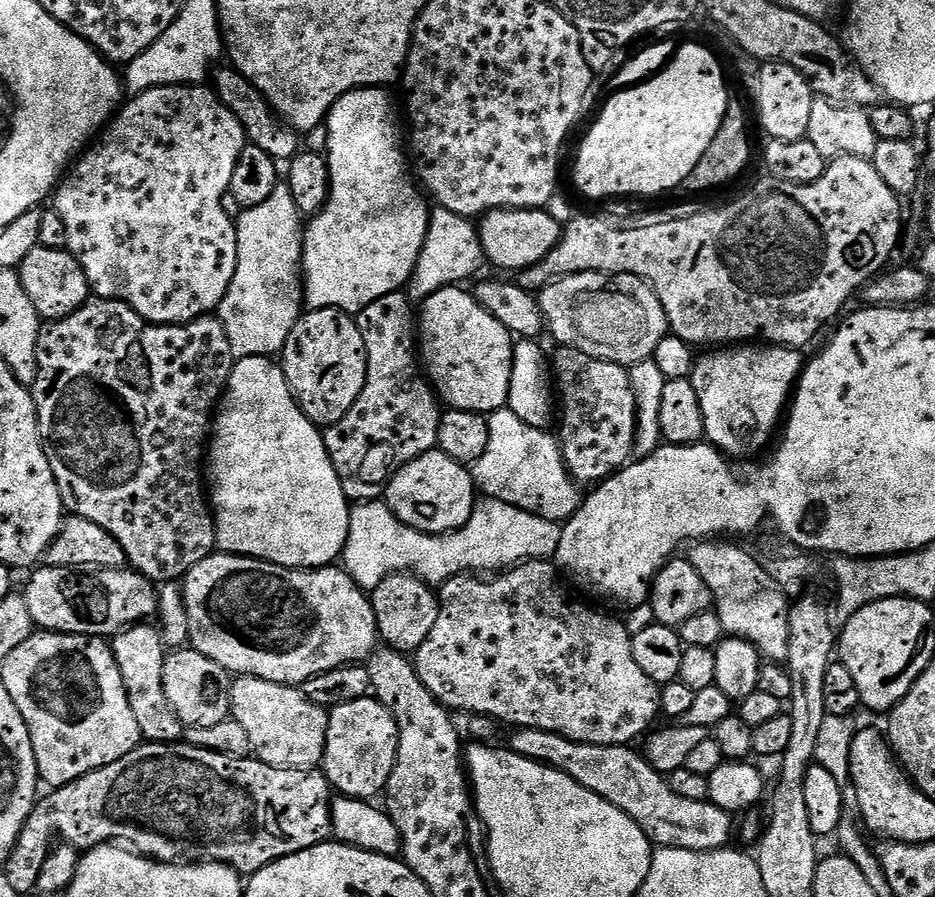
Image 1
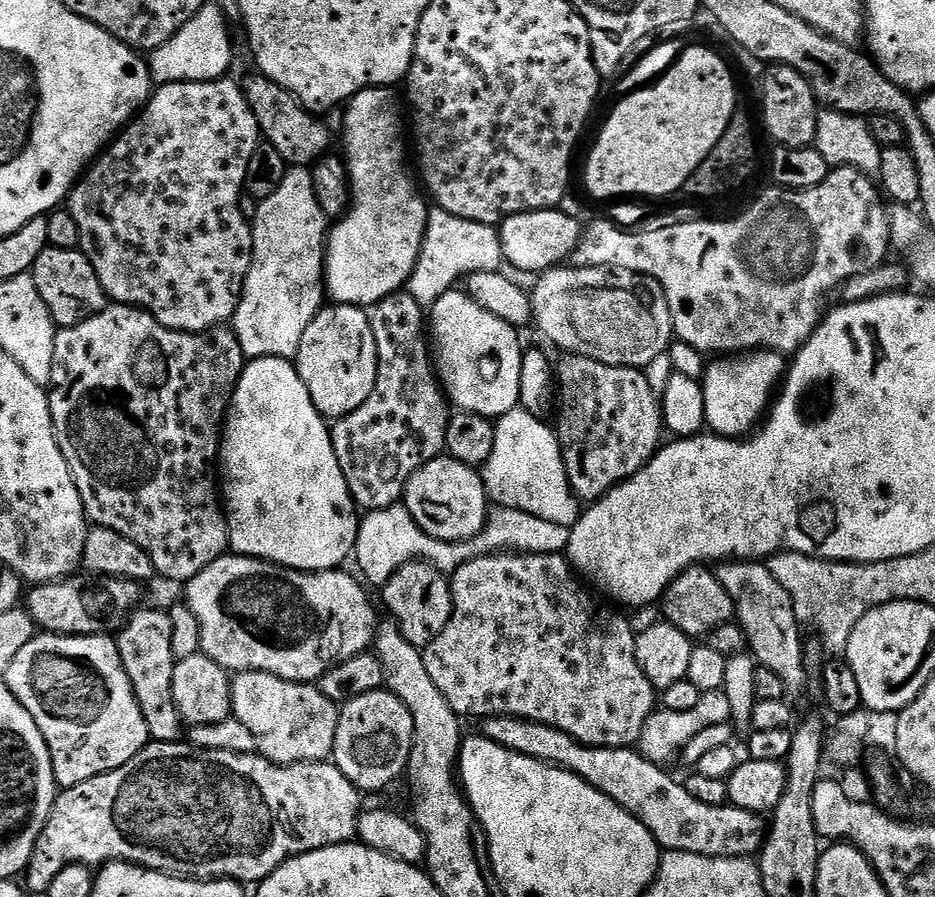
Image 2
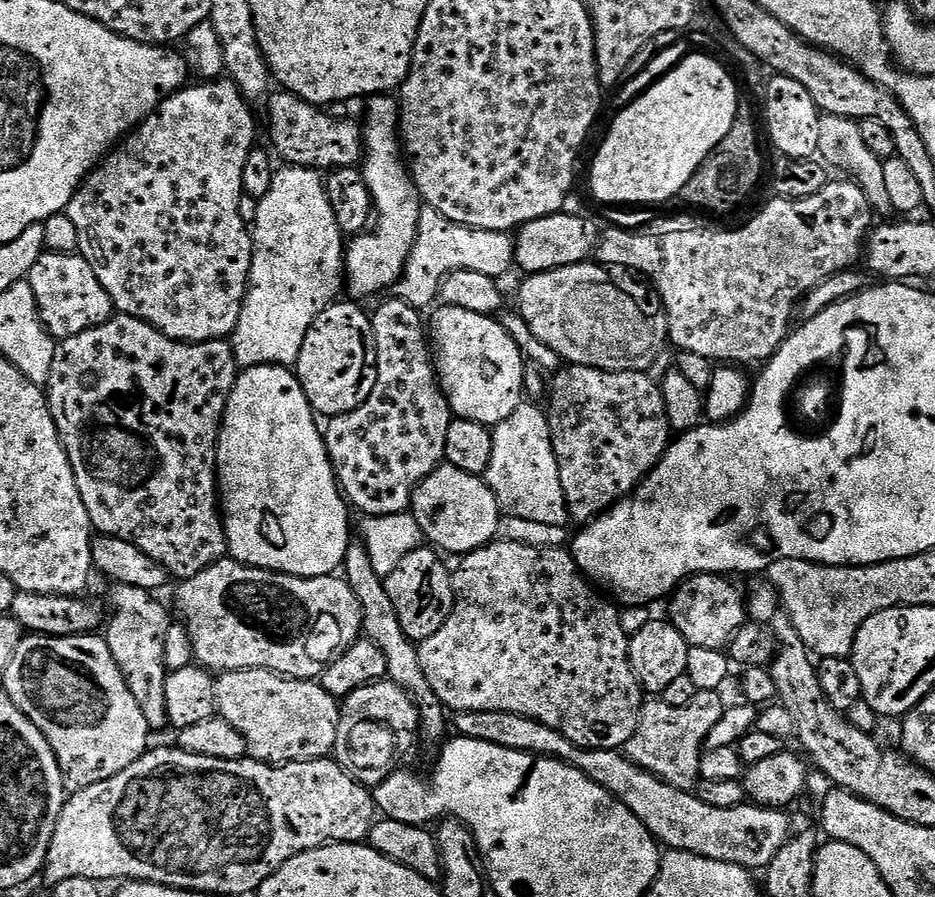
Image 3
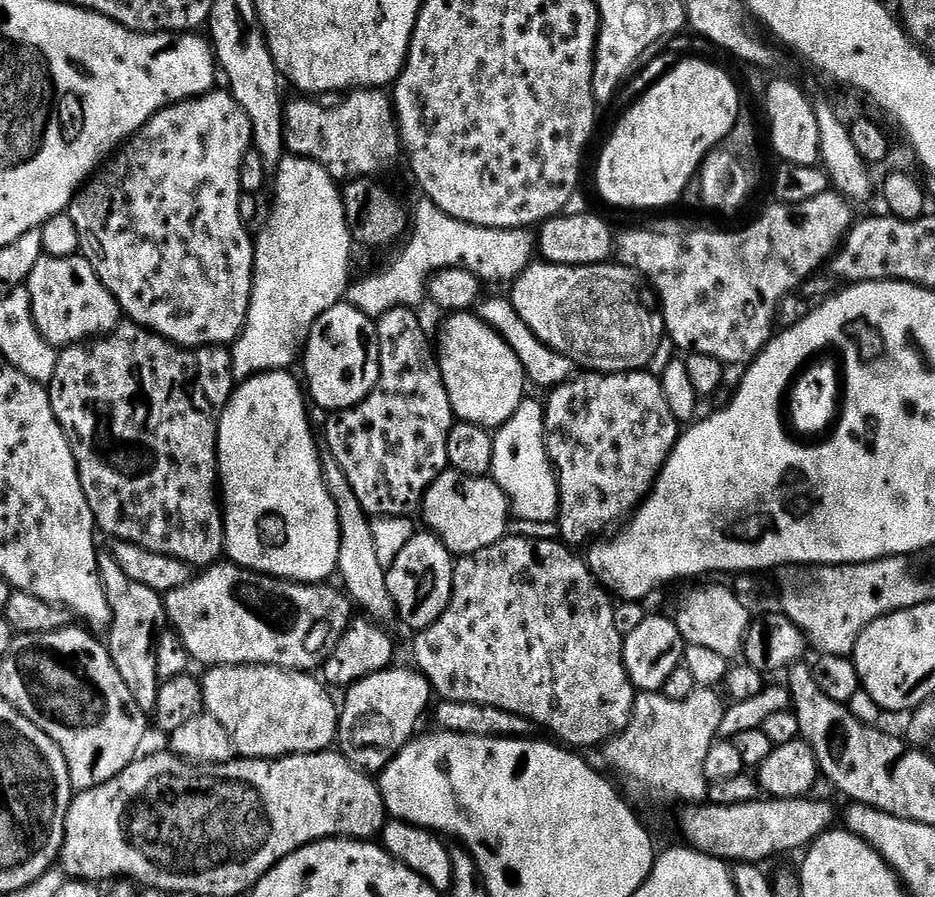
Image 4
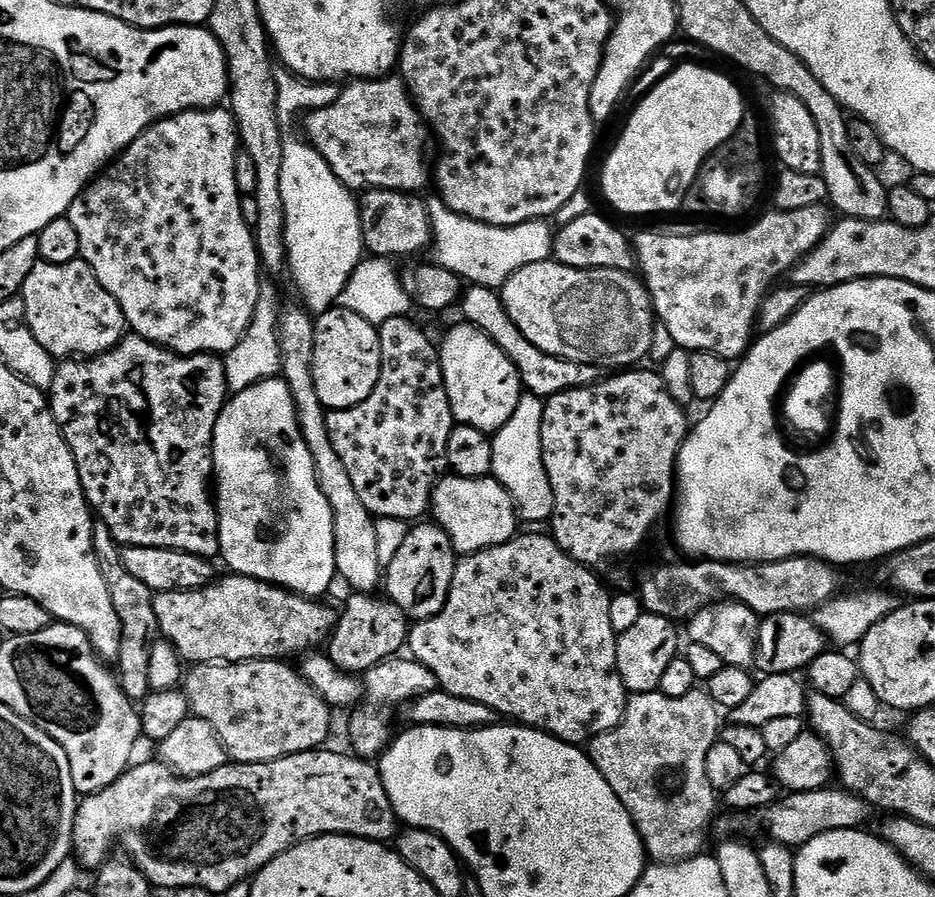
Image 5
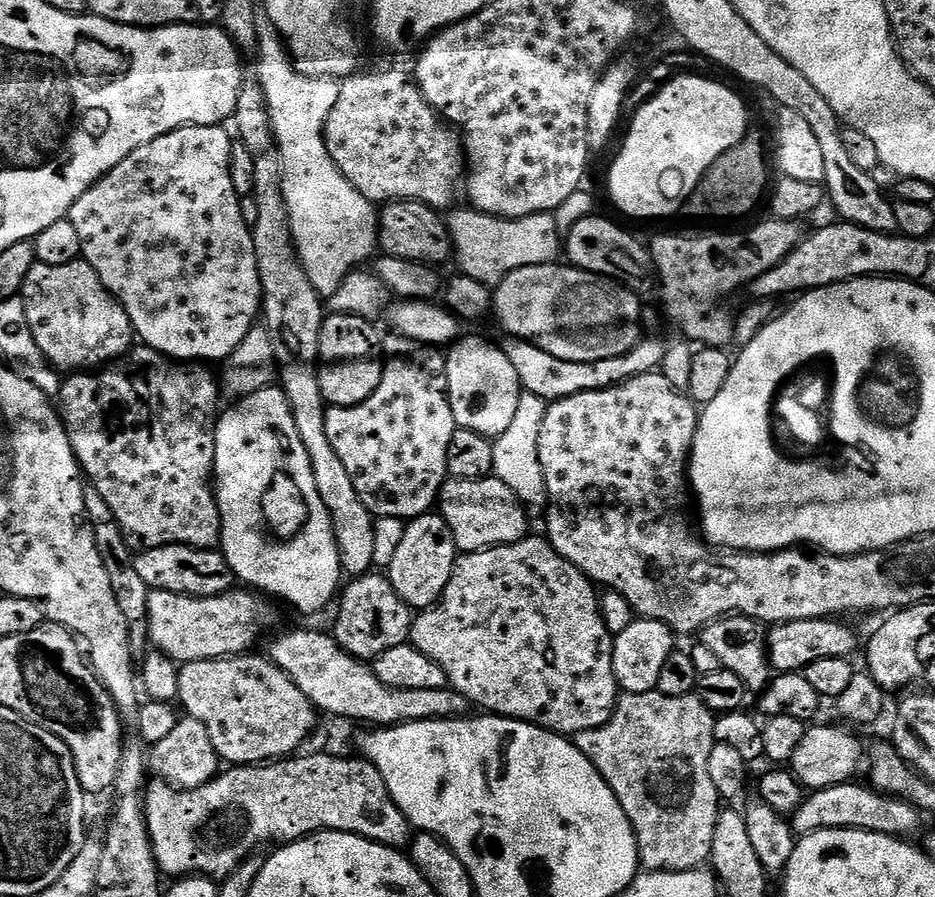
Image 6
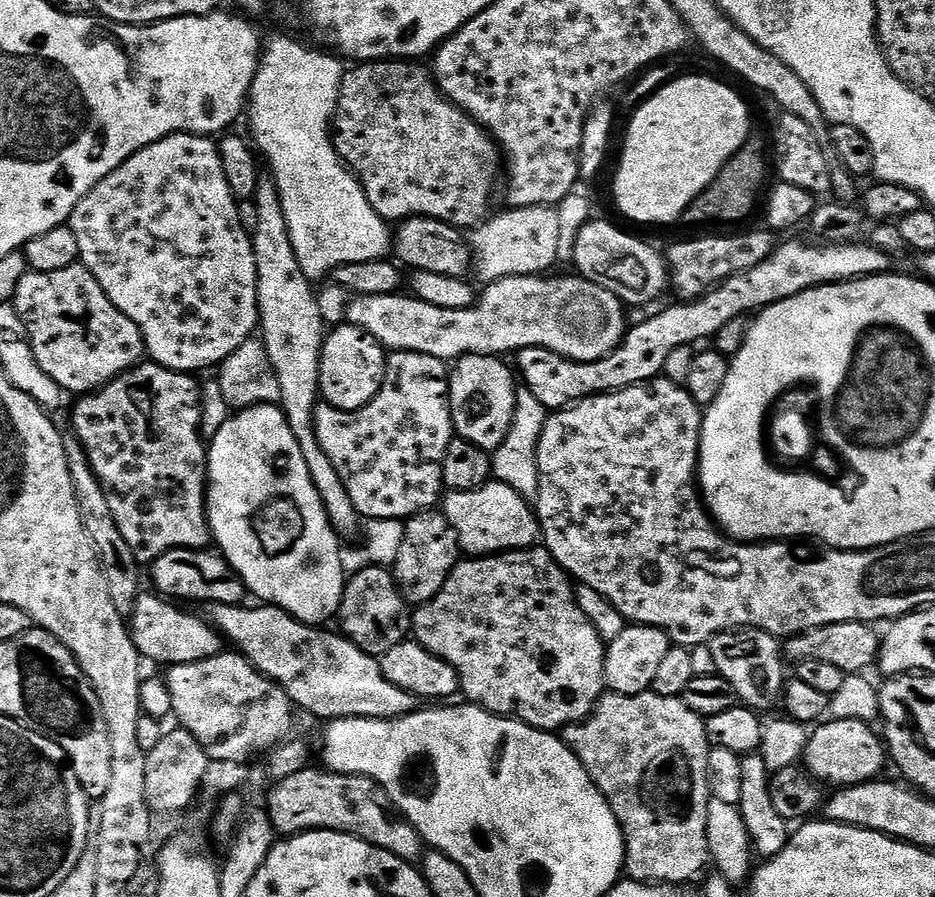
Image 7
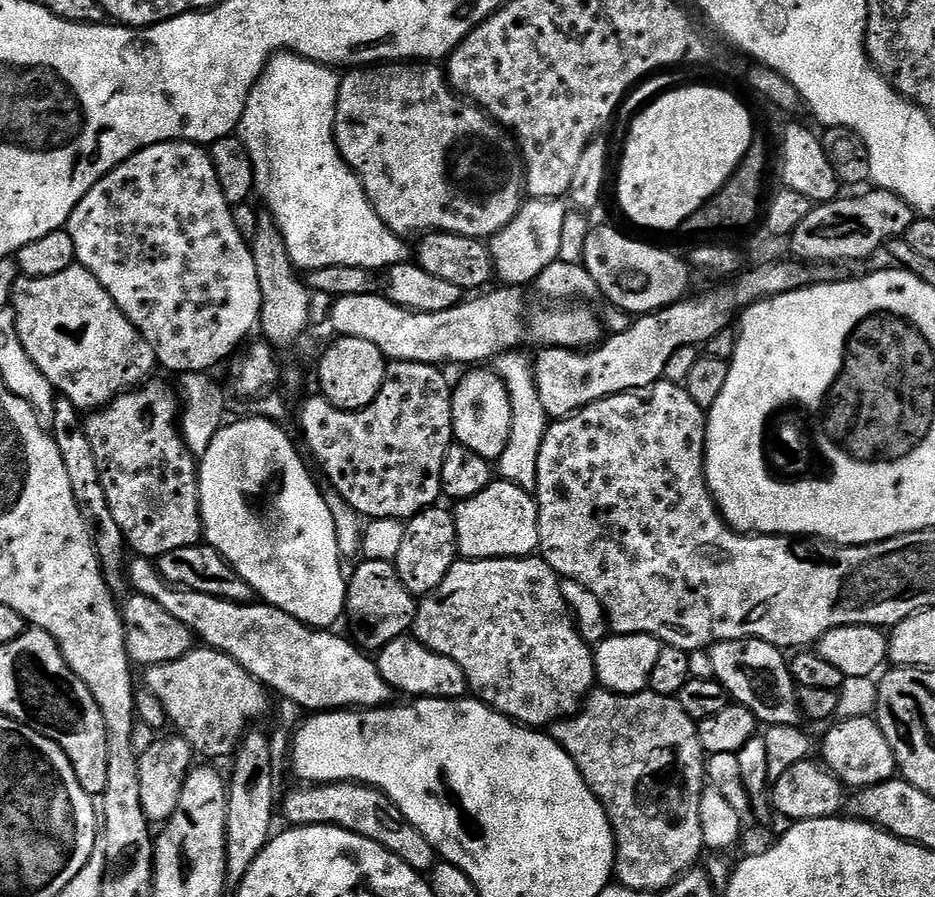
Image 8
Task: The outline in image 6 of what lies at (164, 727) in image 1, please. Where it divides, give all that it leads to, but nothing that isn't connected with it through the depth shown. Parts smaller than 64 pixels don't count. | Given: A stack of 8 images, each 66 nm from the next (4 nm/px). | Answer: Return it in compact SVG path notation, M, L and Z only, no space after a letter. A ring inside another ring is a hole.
M91 486L84 489L84 516L92 525L94 542L98 546L98 554L102 558L102 566L106 566L106 574L110 574L110 586L114 590L114 598L118 598L118 610L122 610L122 618L128 623L128 637L133 657L140 658L149 651L148 639L148 593L146 582L134 570L134 552L124 539L124 532L118 526L114 514L110 514L110 506L102 502L102 494Z

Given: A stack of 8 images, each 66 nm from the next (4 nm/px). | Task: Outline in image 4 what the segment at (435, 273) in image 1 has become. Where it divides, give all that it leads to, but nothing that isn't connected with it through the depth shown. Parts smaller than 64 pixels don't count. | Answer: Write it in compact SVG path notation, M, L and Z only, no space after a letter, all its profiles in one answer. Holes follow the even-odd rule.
M421 197L420 200L416 212L412 214L413 226L403 252L388 268L382 268L356 281L346 296L347 303L362 310L368 317L377 320L396 308L419 309L418 306L427 299L427 285L432 273L442 269L464 268L470 270L481 282L512 282L533 263L538 252L538 240L529 229L483 228L458 222L428 197Z

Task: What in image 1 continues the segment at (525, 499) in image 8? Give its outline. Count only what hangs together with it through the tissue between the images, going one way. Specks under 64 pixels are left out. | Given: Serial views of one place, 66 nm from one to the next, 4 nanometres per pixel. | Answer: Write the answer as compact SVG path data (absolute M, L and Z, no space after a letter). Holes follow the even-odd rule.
M433 450L414 458L396 472L388 484L386 503L402 523L419 532L457 532L472 518L478 503L478 489L471 471L445 452Z

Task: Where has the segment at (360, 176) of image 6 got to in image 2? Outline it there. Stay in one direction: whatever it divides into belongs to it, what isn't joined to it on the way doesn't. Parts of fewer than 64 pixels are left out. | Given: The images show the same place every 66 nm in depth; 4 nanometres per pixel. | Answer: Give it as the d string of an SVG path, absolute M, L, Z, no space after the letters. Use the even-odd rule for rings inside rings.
M253 74L242 80L244 96L260 127L260 135L278 154L282 154L285 165L312 166L329 155L332 136L319 115L313 114L287 90L265 76Z

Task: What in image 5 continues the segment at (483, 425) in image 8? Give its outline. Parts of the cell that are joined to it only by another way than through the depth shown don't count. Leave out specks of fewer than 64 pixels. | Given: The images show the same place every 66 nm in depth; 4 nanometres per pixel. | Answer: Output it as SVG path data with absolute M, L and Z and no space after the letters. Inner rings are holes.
M459 322L444 336L444 341L439 341L438 349L441 362L442 378L444 379L445 392L449 398L452 419L456 424L474 426L478 430L495 434L502 425L508 424L516 407L520 405L522 385L520 375L510 362L510 358L497 346L487 331L476 327L472 322Z

